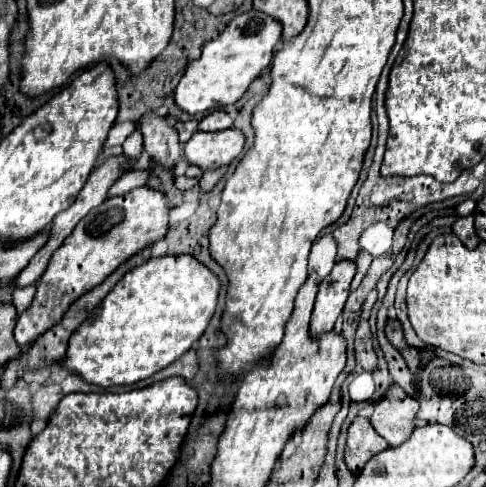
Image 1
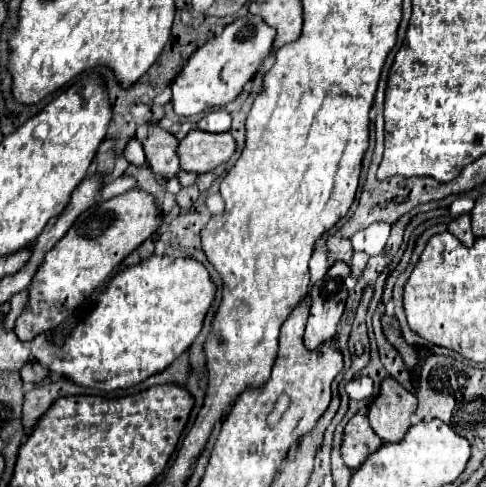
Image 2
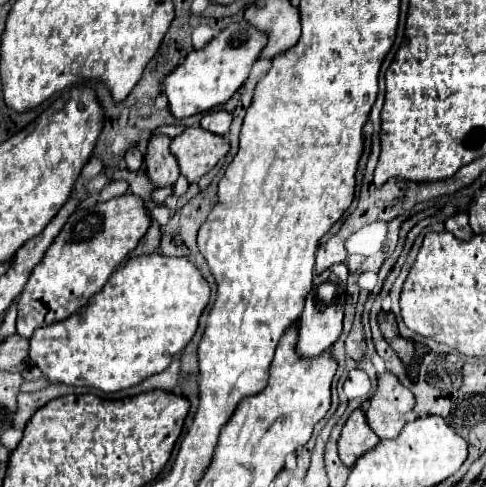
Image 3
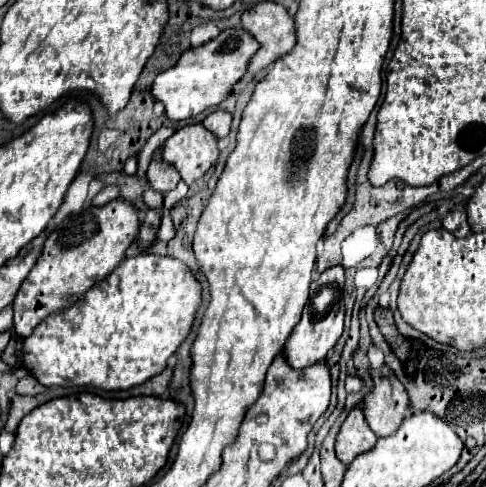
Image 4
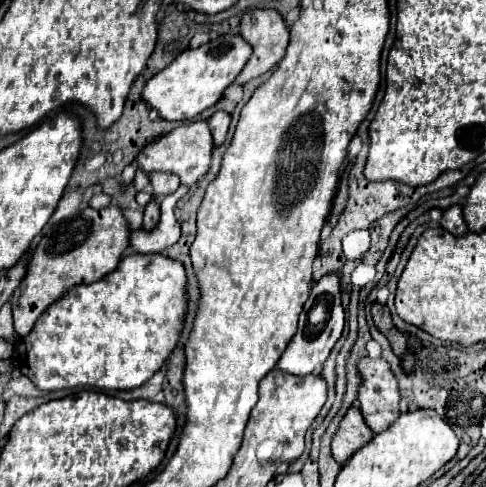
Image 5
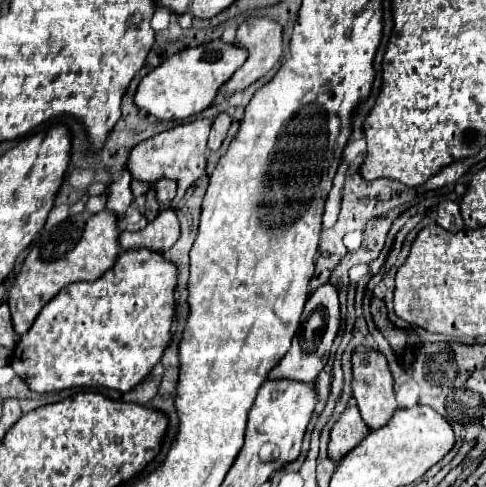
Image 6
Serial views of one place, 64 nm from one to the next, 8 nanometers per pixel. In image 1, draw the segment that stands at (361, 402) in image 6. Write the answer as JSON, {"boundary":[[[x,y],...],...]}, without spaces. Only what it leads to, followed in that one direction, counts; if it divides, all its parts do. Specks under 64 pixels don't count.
{"boundary":[[[394,388],[382,402],[374,404],[374,414],[370,418],[374,430],[390,444],[400,446],[414,428],[414,418],[418,414],[418,402],[410,398],[402,388]]]}

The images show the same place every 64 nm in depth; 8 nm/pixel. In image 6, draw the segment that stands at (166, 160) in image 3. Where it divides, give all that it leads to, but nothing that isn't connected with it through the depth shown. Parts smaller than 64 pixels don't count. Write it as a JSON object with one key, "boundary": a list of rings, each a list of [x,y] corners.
{"boundary":[[[164,178],[164,180],[156,180],[154,190],[156,190],[156,198],[158,198],[158,202],[168,202],[168,200],[172,200],[172,198],[176,196],[178,186],[176,186],[176,180],[168,180],[168,178]]]}

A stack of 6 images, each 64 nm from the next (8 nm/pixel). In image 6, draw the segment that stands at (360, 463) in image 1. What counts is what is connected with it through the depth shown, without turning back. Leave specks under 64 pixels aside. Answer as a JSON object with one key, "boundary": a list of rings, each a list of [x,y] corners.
{"boundary":[[[350,404],[340,420],[334,424],[332,432],[330,432],[330,444],[328,444],[328,456],[334,462],[340,462],[344,458],[344,452],[350,452],[352,448],[356,448],[356,444],[360,444],[360,440],[364,440],[364,436],[368,436],[370,428],[364,424],[364,420],[360,418],[360,412],[354,404]]]}

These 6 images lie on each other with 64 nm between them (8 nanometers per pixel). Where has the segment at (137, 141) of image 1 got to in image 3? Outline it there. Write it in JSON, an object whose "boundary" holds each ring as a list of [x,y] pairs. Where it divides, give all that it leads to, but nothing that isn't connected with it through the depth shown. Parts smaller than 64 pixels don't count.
{"boundary":[[[134,146],[132,150],[126,152],[126,164],[128,164],[130,170],[140,170],[142,168],[142,162],[144,162],[144,156],[138,150],[138,146]]]}

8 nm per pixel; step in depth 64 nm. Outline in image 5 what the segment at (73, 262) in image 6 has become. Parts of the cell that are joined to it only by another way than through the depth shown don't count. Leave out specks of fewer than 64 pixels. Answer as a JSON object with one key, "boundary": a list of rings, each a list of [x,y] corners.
{"boundary":[[[110,204],[104,210],[94,210],[88,206],[76,216],[62,220],[46,236],[42,236],[34,248],[22,286],[16,288],[10,300],[16,334],[26,338],[40,314],[44,314],[70,288],[96,282],[112,272],[130,244],[130,230],[132,228],[124,216],[124,210]]]}

